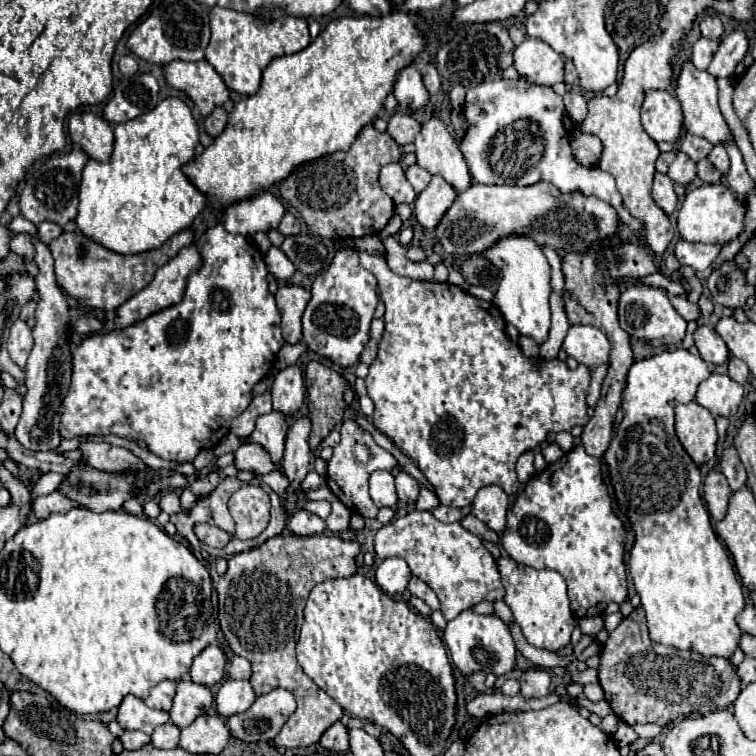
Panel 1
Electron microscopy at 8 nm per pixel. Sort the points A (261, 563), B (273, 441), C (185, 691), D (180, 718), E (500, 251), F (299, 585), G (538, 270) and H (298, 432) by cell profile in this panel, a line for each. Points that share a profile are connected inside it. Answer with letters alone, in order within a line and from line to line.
A F
B
C D
E G
H

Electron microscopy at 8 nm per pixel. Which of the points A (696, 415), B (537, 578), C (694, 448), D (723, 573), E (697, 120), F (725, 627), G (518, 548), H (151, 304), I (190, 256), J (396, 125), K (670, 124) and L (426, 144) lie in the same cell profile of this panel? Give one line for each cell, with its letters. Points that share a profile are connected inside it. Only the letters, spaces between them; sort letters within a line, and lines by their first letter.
A C
B
D F
E
G
H I
J
K
L

